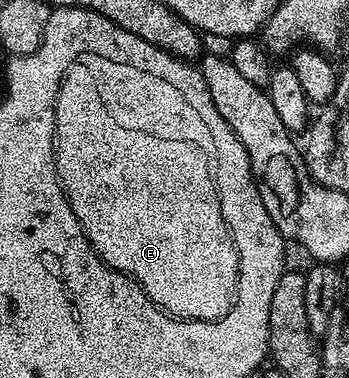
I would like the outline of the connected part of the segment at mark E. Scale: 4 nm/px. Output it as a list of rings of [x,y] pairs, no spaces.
[[[82,56],[75,60],[68,72],[64,76],[64,81],[60,83],[60,93],[56,96],[56,175],[60,178],[60,185],[64,187],[64,196],[70,202],[70,206],[74,210],[74,214],[78,218],[78,222],[82,226],[84,236],[92,243],[93,250],[104,263],[112,268],[117,268],[126,276],[131,276],[144,293],[151,298],[158,308],[163,308],[165,313],[171,314],[182,320],[217,320],[222,318],[232,309],[232,301],[236,299],[236,283],[240,277],[240,263],[238,262],[238,254],[236,247],[232,241],[231,234],[228,233],[226,222],[222,218],[222,210],[220,203],[216,197],[216,182],[214,179],[214,168],[212,165],[211,156],[212,139],[210,138],[210,130],[206,130],[206,122],[202,122],[200,115],[194,111],[194,106],[190,106],[190,102],[186,102],[186,98],[182,98],[182,94],[178,90],[174,90],[174,86],[170,86],[170,82],[162,82],[162,78],[154,78],[154,74],[146,74],[146,70],[134,70],[134,66],[130,62],[123,60],[111,60],[105,56]]]

